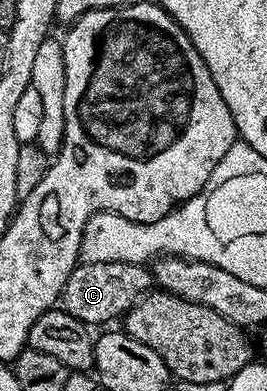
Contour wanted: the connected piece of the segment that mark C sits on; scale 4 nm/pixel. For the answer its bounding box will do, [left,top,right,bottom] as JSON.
[60,261,155,327]

